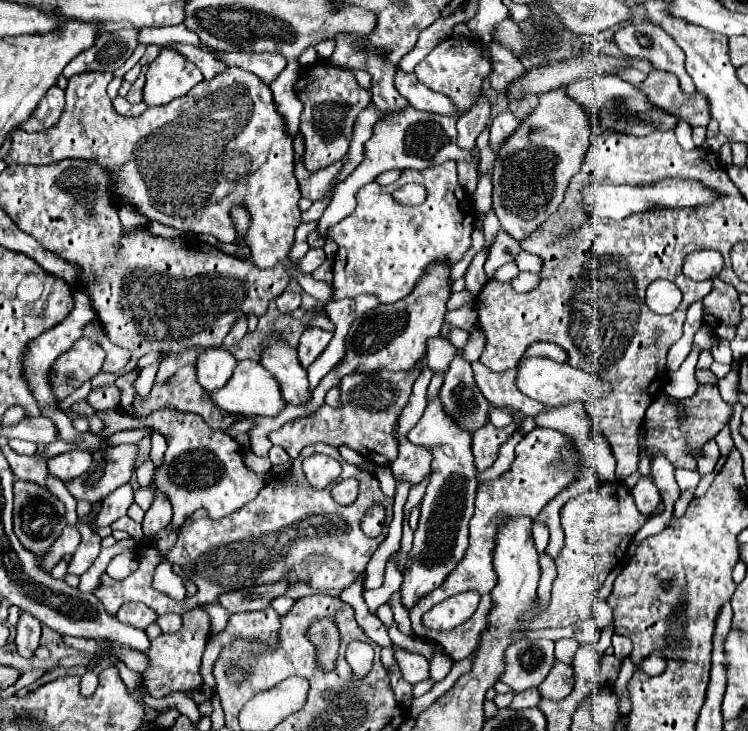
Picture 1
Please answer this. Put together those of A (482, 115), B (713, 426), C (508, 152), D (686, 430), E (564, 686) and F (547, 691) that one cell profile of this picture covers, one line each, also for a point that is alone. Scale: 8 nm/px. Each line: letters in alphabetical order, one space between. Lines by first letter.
A
B D
C
E F

